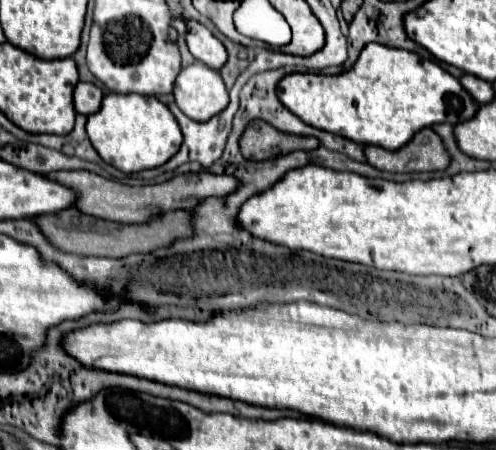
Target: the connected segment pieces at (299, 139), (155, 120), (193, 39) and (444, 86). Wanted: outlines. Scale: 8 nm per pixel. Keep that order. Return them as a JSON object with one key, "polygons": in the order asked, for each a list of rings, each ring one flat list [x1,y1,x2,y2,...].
{"polygons":[[[253,120,243,136,241,136,241,152,249,160,269,160,275,158,277,154,289,154,295,150,313,150,321,142,311,136,295,136,295,134,285,134,277,132,271,124,265,124,263,120]],[[107,94,101,110,89,116,87,134,99,156,127,174,163,166,183,144,181,128,171,110,155,96,141,94]],[[187,20,187,46,191,50,191,54,205,62,207,66,219,70,225,62,227,62,227,50,225,46,211,34,211,30,203,24,199,24,197,20]],[[367,44,361,50,357,64,351,70,335,76,289,74,279,82,277,92,279,92,279,100,305,124,349,138,365,146,375,144,389,150,397,150,405,146,425,126,433,126,441,122,449,122,455,126,471,120,479,110,477,100,473,100,473,96,469,100,469,92,465,92,461,82,457,82,457,78,451,76,447,70,443,70,439,64,415,52,397,50,381,44]]]}

